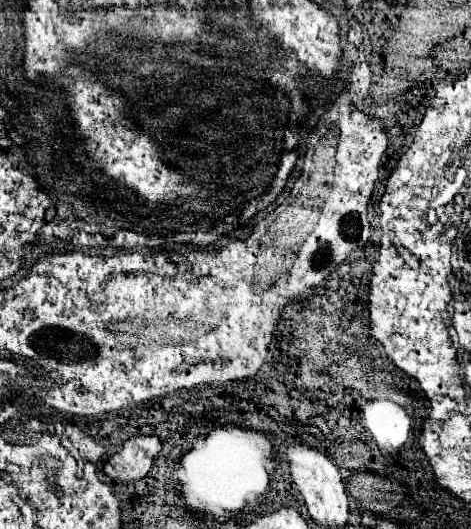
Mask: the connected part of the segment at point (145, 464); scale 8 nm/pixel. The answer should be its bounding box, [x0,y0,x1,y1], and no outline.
[103,436,161,480]

